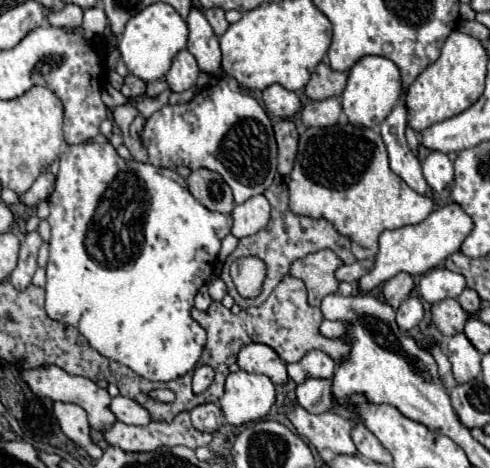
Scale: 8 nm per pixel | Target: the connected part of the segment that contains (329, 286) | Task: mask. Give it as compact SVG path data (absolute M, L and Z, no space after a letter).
M322 249L312 255L306 255L304 259L296 259L290 267L290 275L296 279L302 279L308 289L308 303L312 307L320 307L320 301L336 293L338 281L334 277L334 271L342 265L342 261L336 257L334 251Z

